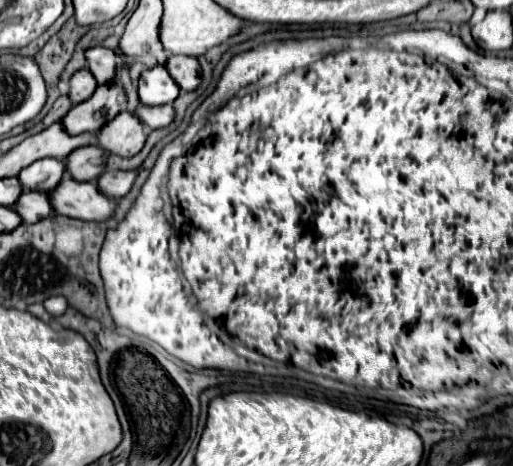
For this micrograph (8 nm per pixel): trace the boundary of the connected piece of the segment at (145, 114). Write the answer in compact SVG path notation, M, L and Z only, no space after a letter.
M171 104L167 106L141 106L137 110L137 116L141 118L141 122L149 128L149 130L157 130L157 128L167 128L173 120L175 120L175 108Z

